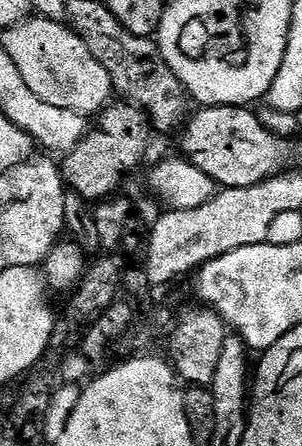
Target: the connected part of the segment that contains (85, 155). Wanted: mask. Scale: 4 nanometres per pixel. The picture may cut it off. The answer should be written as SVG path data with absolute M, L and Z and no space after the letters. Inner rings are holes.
M117 101L105 107L96 120L97 127L92 128L74 149L68 152L60 162L64 184L79 194L88 203L106 200L114 191L123 177L129 174L143 159L153 136L151 120L139 107L125 101Z

